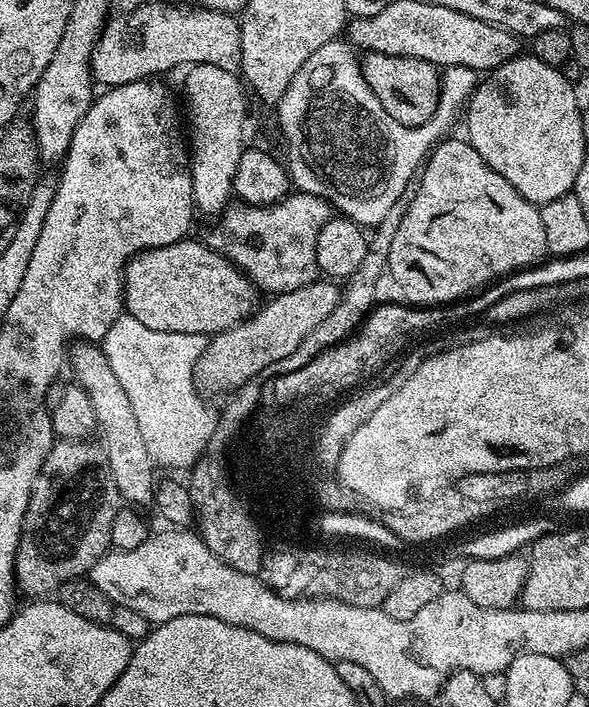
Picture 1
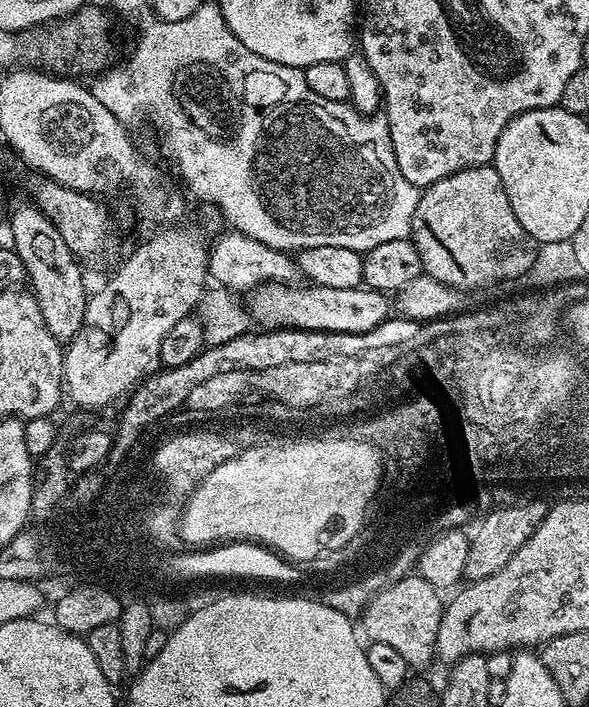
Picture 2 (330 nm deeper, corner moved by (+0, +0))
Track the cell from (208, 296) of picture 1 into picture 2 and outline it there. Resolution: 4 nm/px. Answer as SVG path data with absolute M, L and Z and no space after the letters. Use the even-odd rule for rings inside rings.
M269 282L266 284L259 284L256 289L247 293L246 307L252 314L253 321L257 325L263 326L265 329L291 329L296 328L298 331L318 331L318 332L345 332L346 334L362 334L363 332L372 331L375 328L381 327L384 324L383 320L388 316L388 300L389 297L383 292L376 292L374 289L367 286L358 288L351 288L350 290L334 290L330 286L311 286L312 288L292 288L296 286L289 286L284 282Z

